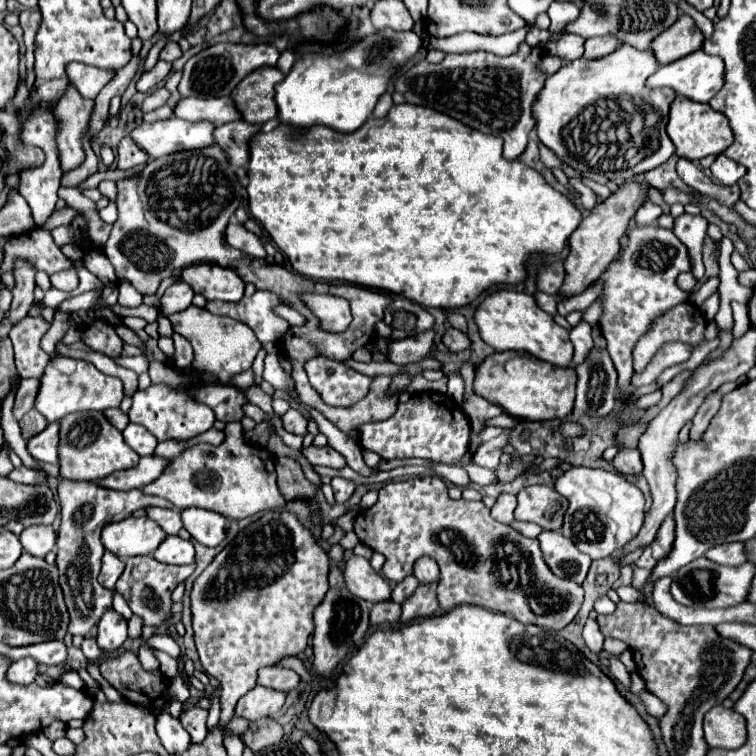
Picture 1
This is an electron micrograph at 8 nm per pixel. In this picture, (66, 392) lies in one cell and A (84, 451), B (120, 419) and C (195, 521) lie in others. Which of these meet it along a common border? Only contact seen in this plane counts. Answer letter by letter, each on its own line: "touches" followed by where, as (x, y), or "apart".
A: touches (80, 410)
B: touches (110, 408)
C: apart

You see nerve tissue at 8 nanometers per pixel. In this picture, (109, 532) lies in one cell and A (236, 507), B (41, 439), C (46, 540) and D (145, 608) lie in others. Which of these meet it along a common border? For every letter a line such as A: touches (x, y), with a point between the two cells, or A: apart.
A: apart
B: apart
C: apart
D: touches (138, 555)

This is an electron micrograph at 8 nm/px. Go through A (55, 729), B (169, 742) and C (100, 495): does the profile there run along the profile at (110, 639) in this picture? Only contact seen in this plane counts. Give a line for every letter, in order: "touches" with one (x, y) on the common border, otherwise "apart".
A: apart
B: apart
C: touches (103, 615)

